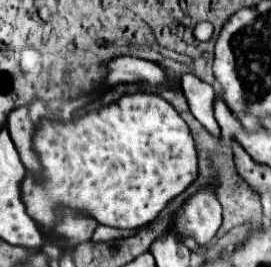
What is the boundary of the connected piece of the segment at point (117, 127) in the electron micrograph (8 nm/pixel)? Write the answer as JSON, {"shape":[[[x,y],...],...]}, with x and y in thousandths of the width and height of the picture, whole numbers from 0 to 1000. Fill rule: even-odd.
{"shape":[[[557,352],[454,360],[432,390],[277,457],[151,449],[122,539],[159,599],[166,682],[129,689],[100,652],[85,749],[159,869],[203,831],[203,772],[306,787],[417,854],[528,846],[727,659],[727,577],[690,464],[601,367]]]}

